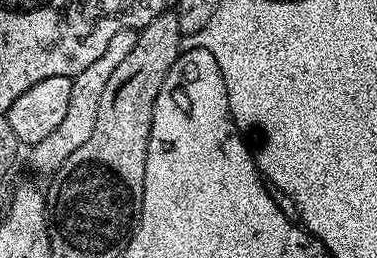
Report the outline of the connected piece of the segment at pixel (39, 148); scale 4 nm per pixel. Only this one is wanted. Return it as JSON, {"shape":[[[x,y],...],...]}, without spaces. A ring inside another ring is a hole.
{"shape":[[[135,28],[120,29],[120,33],[115,33],[112,41],[108,41],[108,46],[104,48],[104,53],[100,53],[100,57],[96,57],[96,61],[92,61],[88,69],[73,76],[72,97],[68,97],[68,109],[64,113],[64,121],[60,121],[60,125],[56,125],[56,129],[52,129],[48,137],[36,141],[29,148],[32,170],[49,176],[57,171],[60,165],[64,165],[67,157],[76,153],[76,149],[80,149],[80,145],[84,145],[88,137],[92,137],[92,128],[96,125],[96,113],[100,109],[100,93],[104,93],[104,85],[108,85],[108,77],[112,77],[112,69],[116,69],[116,65],[120,65],[120,61],[128,57],[132,45],[136,45],[137,40],[138,31]]]}

